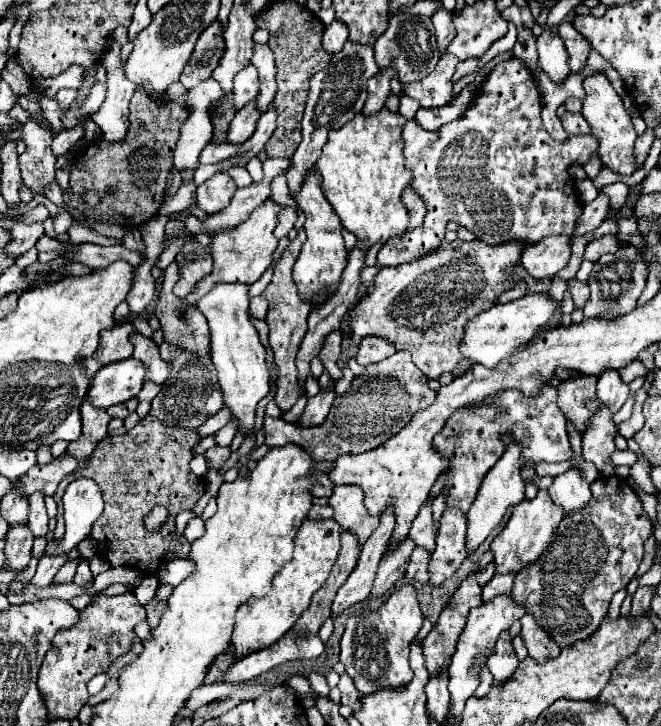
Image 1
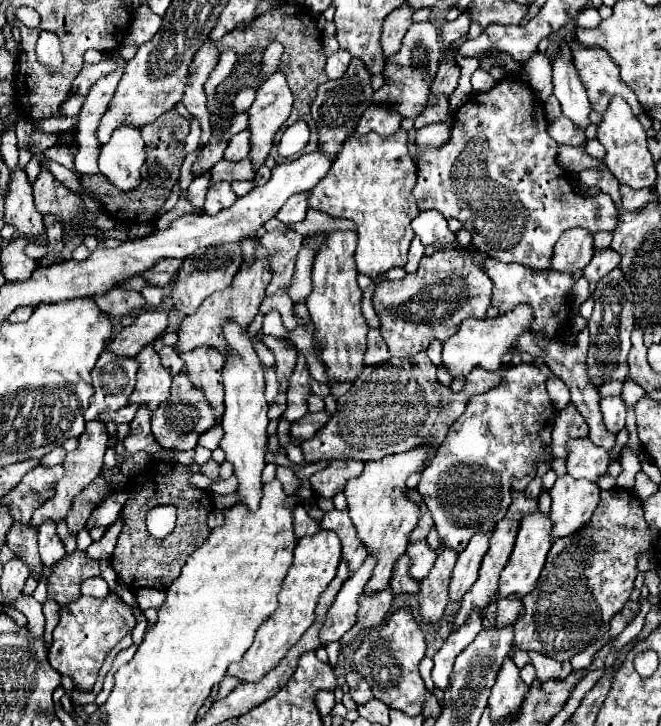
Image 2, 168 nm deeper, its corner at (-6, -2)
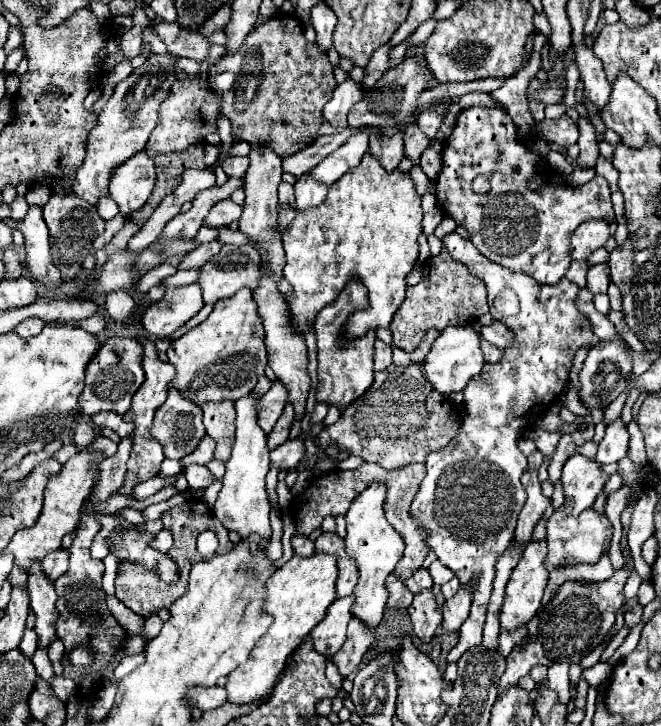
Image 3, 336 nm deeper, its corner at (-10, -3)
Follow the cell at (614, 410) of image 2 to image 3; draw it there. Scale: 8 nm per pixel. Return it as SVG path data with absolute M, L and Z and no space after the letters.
M616 420L614 424L610 424L606 428L606 434L602 438L602 442L598 444L598 454L596 454L596 462L598 464L612 464L612 462L620 462L628 452L628 432L626 426L622 424L622 420Z

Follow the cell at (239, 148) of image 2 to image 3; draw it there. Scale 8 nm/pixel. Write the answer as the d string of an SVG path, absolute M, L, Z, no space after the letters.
M226 158L222 162L222 170L230 176L230 178L242 178L244 172L248 170L248 158Z

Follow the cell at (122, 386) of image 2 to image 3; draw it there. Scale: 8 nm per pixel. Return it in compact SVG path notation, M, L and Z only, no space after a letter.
M132 338L106 340L86 368L86 386L84 386L84 392L80 394L80 400L78 400L82 412L88 416L98 414L102 410L126 414L130 408L132 396L136 394L136 390L144 382L142 356L144 356L144 348Z

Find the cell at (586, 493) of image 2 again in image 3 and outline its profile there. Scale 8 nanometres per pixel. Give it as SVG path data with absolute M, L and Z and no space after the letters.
M568 504L560 506L546 524L546 542L548 542L548 556L546 556L546 570L566 568L576 564L596 564L610 548L612 540L612 524L606 516L598 514L594 508L584 510L578 516L568 512Z

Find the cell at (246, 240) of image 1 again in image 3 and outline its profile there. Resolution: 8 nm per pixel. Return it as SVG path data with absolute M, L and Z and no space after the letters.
M242 288L228 300L218 300L212 314L202 324L170 344L166 354L168 362L176 368L176 378L170 382L170 388L178 390L200 408L208 402L240 400L252 392L258 376L264 374L268 362L264 336L262 320L248 288Z

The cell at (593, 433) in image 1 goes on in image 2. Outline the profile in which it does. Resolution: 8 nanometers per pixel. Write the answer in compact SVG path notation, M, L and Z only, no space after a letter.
M580 437L580 439L572 439L572 443L568 443L570 453L566 457L568 461L568 473L576 479L590 479L596 481L602 473L606 473L608 469L608 451L594 445L590 441L590 437Z

